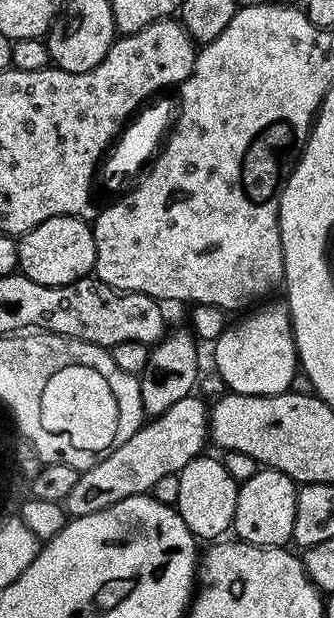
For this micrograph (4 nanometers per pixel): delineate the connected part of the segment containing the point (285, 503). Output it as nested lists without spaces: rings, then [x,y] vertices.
[[[260,469],[252,481],[238,488],[233,534],[241,542],[257,547],[286,547],[293,540],[296,525],[298,487],[294,480],[273,469]]]

